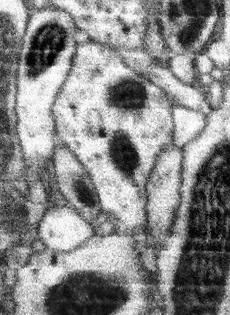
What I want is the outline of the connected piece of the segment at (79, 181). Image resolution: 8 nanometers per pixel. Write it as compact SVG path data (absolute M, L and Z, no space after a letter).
M61 141L52 157L53 172L60 193L68 205L73 206L97 228L97 217L101 215L99 195L95 191L93 178L82 161Z

